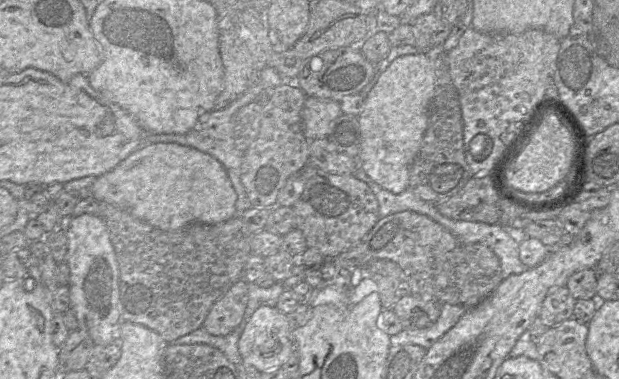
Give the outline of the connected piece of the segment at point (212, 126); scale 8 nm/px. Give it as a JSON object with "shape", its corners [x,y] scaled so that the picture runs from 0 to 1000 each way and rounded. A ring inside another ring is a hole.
{"shape":[[[428,177],[418,193],[417,219],[414,224],[404,227],[393,251],[389,251],[367,282],[355,290],[344,288],[341,296],[326,303],[320,314],[315,332],[304,348],[297,354],[233,354],[228,364],[225,388],[233,388],[250,377],[284,377],[294,385],[310,388],[325,401],[341,409],[363,443],[383,515],[381,567],[389,565],[399,551],[405,549],[407,541],[388,475],[388,451],[393,433],[393,404],[381,391],[378,375],[376,311],[386,288],[405,269],[415,266],[418,248],[426,235],[444,232],[454,224],[457,216],[462,214],[451,198],[451,193],[444,182],[438,177]]]}

